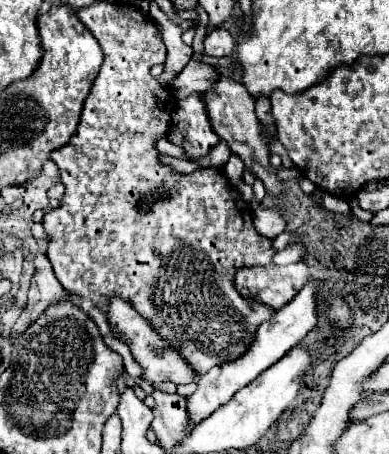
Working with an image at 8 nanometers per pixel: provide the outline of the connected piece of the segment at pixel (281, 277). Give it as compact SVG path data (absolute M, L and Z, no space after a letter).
M305 260L287 266L253 266L243 268L235 276L235 284L243 296L259 298L259 302L267 302L279 310L285 306L309 280L311 266Z

